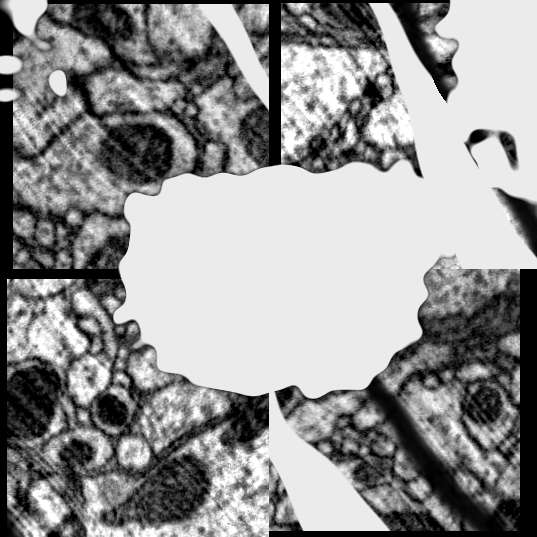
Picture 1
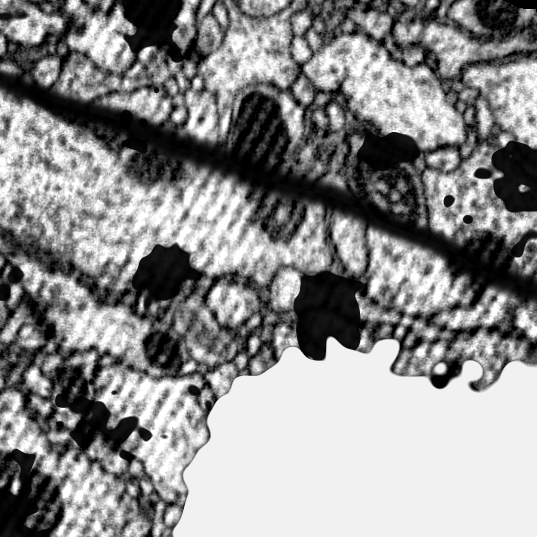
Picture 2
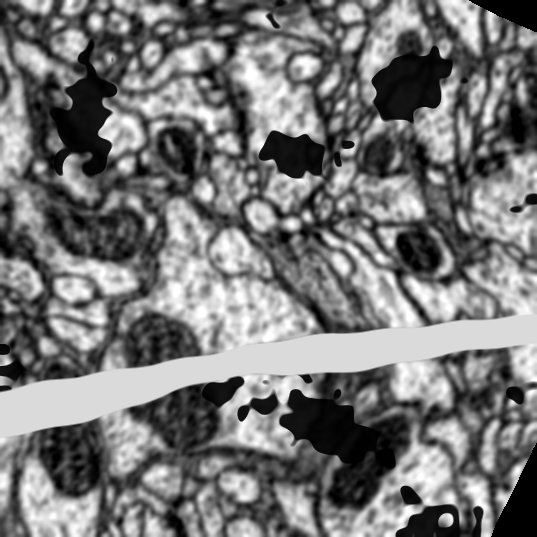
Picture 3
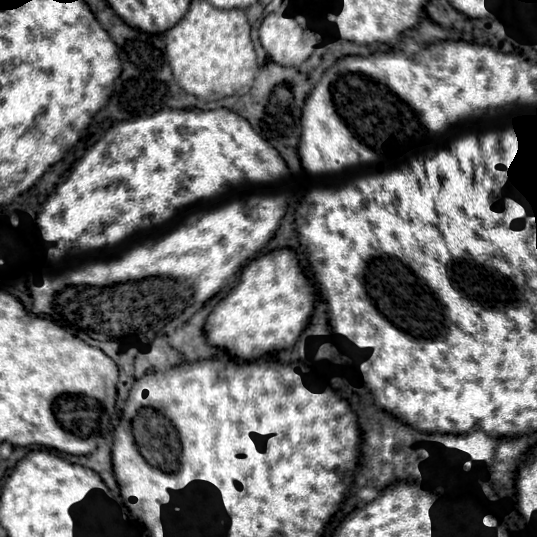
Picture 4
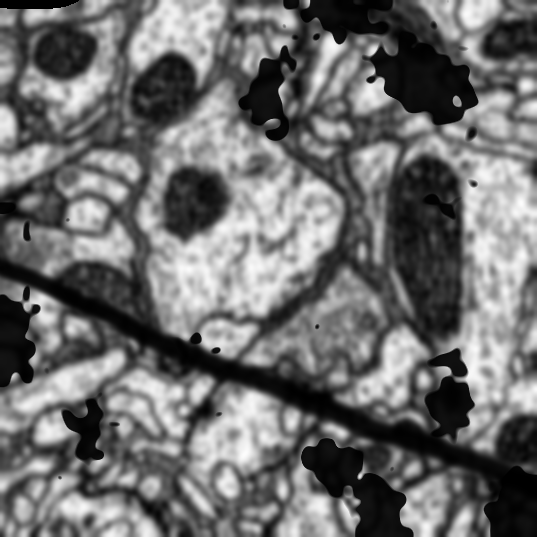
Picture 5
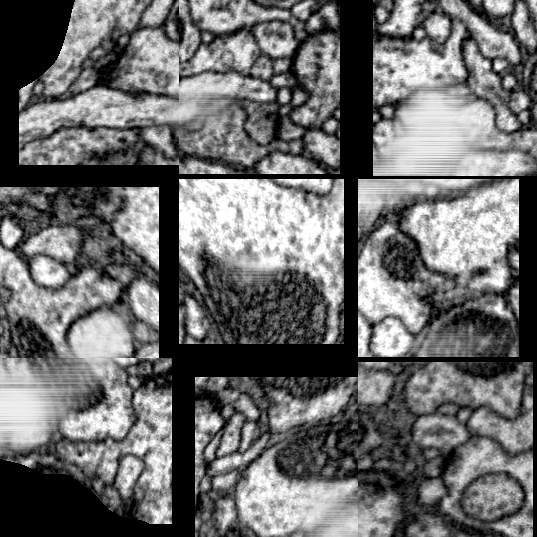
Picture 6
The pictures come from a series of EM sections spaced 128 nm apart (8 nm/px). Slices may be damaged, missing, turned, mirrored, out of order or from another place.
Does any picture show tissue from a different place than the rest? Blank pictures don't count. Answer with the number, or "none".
4

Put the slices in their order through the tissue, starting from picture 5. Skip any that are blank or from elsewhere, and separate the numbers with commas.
5, 3, 6, 2, 1

